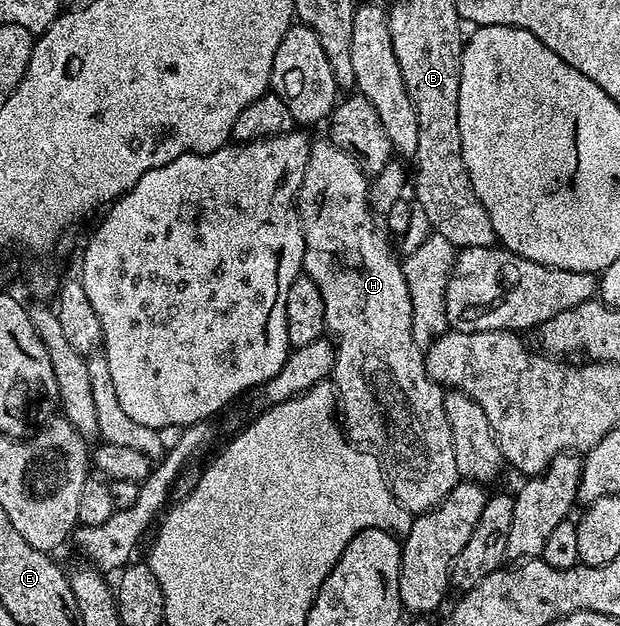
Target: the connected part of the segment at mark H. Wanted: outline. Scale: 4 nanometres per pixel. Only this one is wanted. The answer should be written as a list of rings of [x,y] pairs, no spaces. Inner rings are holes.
[[[328,137],[314,138],[310,142],[307,173],[303,173],[303,185],[297,194],[297,213],[301,217],[301,228],[305,234],[303,271],[304,274],[311,277],[311,281],[315,281],[315,285],[319,285],[319,293],[323,293],[325,330],[335,340],[336,351],[331,382],[333,390],[337,393],[343,430],[350,440],[360,441],[362,444],[368,445],[373,454],[380,459],[381,467],[385,470],[385,477],[389,481],[389,488],[392,489],[393,496],[409,511],[424,513],[441,504],[451,493],[451,489],[455,489],[455,485],[459,481],[457,466],[455,465],[455,445],[451,445],[451,425],[447,421],[447,413],[443,409],[445,391],[441,384],[436,383],[427,373],[423,350],[413,340],[412,299],[411,293],[408,291],[407,281],[404,280],[402,260],[393,256],[393,251],[389,248],[389,239],[385,236],[384,229],[377,224],[378,216],[369,205],[369,185],[370,180],[361,172],[357,162],[339,145],[335,145],[332,139]]]

